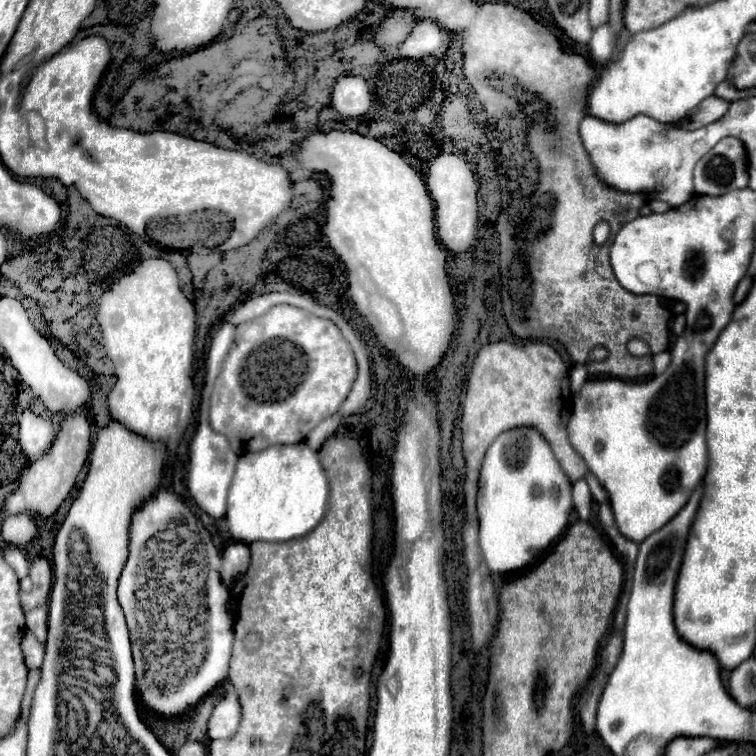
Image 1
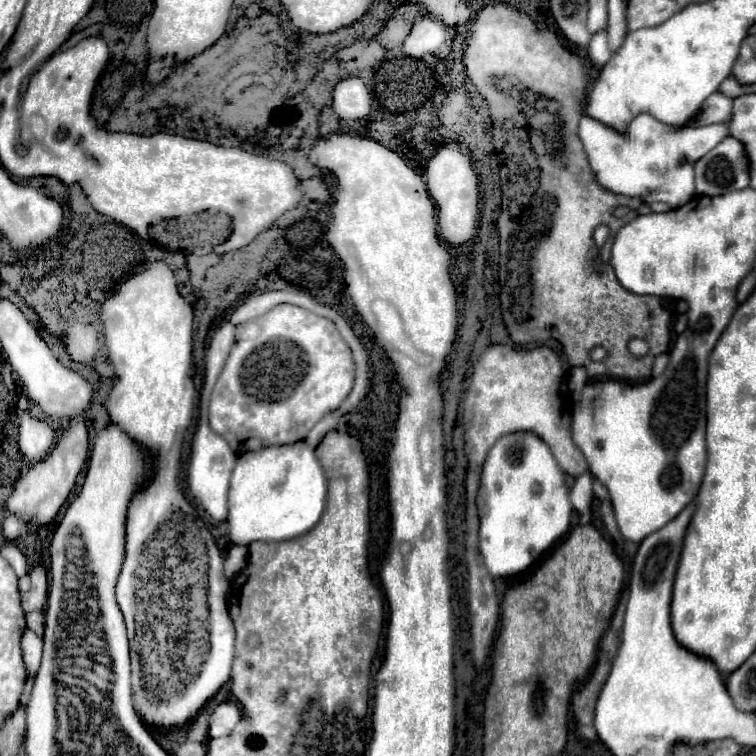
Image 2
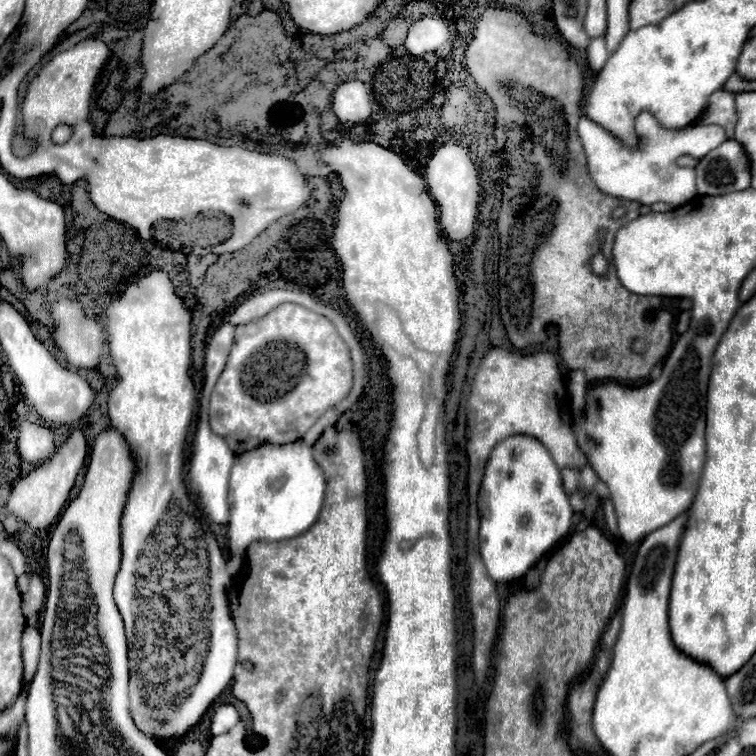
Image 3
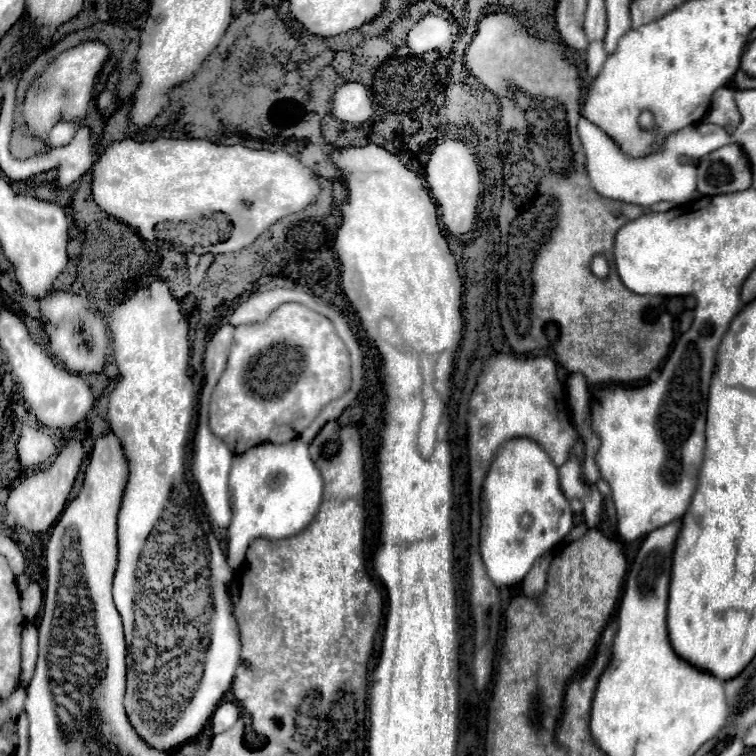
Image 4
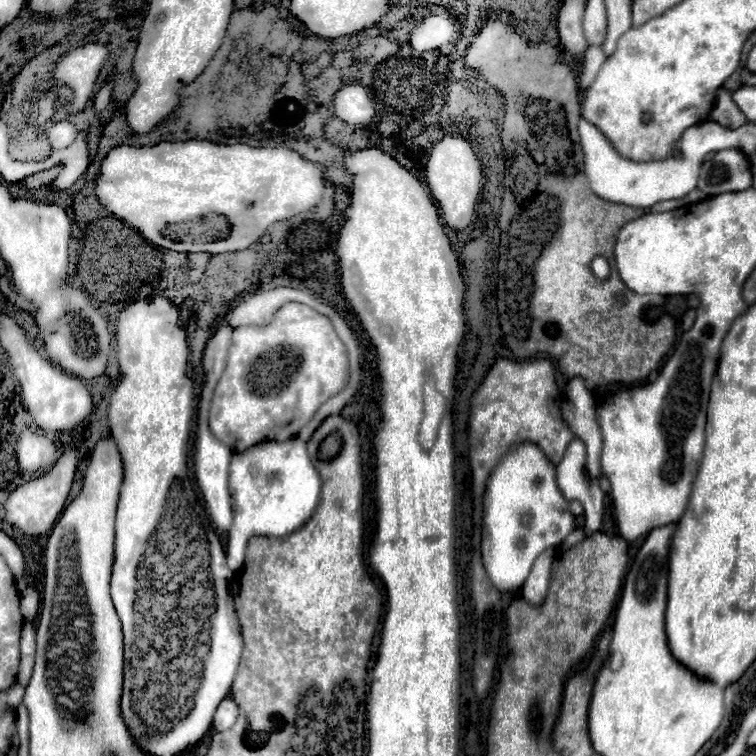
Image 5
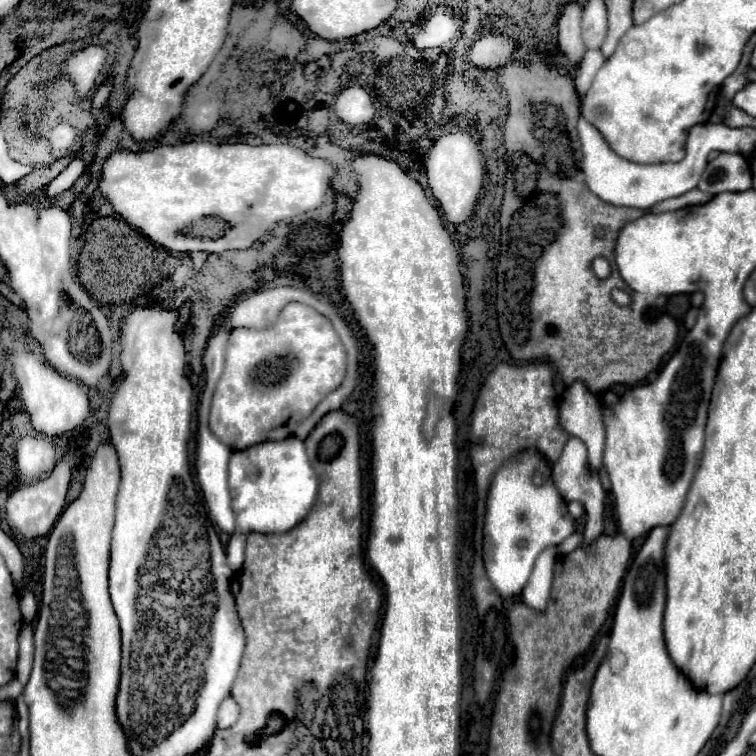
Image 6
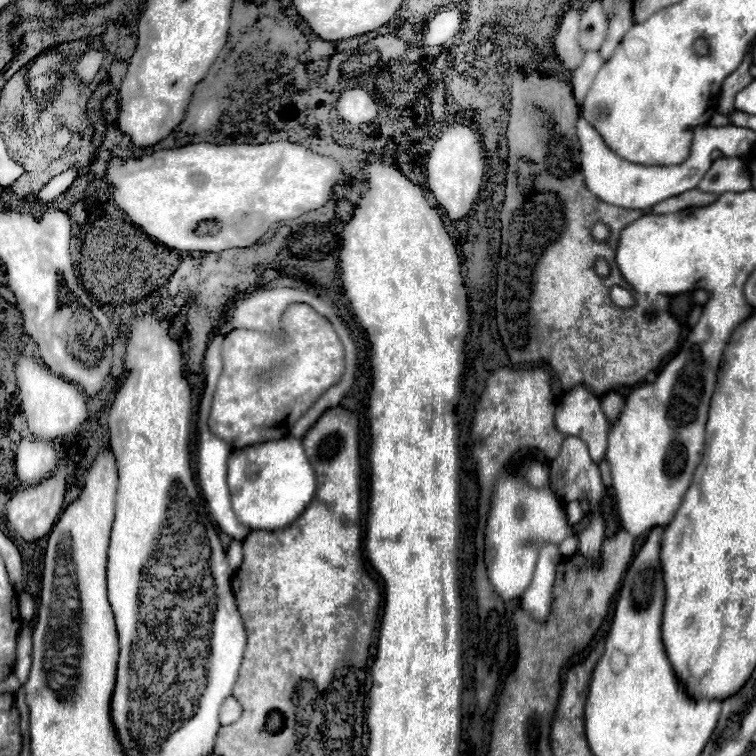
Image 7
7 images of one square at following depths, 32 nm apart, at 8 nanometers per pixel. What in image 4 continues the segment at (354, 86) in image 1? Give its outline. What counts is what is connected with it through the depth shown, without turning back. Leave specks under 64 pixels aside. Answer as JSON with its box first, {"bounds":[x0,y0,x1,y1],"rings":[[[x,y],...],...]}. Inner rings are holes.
{"bounds":[332,82,374,124],"rings":[[[346,82],[334,92],[332,112],[342,122],[350,124],[362,124],[366,122],[374,110],[372,110],[372,96],[368,94],[368,88],[360,82]]]}

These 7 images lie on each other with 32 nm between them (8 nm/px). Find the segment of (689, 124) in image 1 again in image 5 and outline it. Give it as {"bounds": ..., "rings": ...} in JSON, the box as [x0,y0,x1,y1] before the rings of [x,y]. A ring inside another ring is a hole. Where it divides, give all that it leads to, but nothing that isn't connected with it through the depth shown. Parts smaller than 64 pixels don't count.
{"bounds":[710,88,746,130],"rings":[[[720,88],[716,92],[716,104],[714,104],[710,120],[722,124],[728,130],[736,130],[738,126],[742,126],[746,122],[746,118],[742,116],[742,112],[738,110],[738,106],[732,100],[732,94],[726,92],[724,88]]]}

